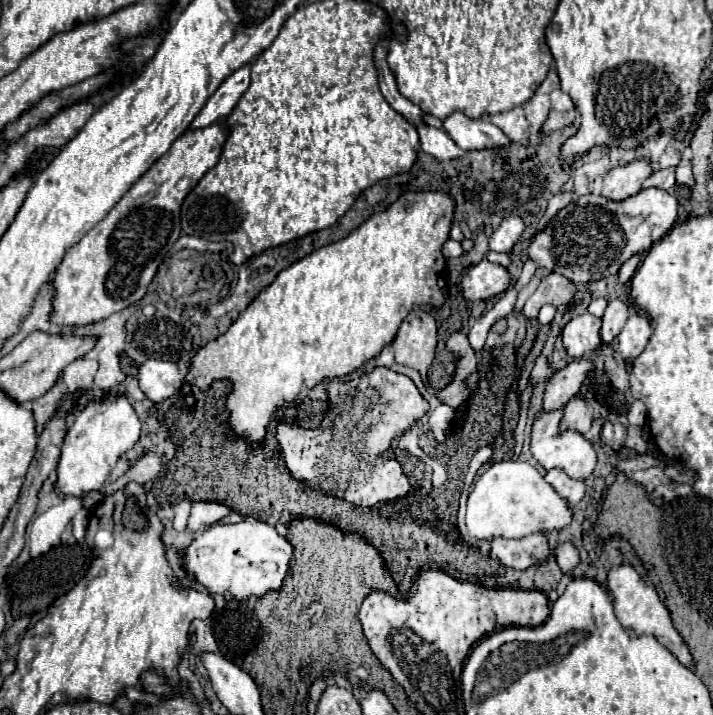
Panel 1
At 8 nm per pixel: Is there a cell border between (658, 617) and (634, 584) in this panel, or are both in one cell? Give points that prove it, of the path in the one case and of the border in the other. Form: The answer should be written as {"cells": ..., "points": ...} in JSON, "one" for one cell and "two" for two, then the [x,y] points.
{"cells":"one","points":[[648,600]]}

